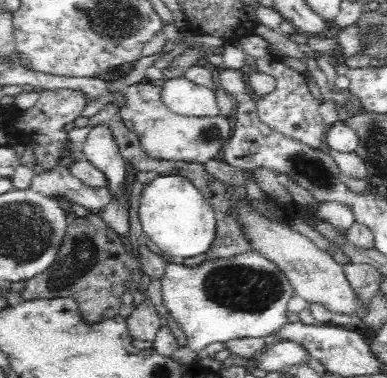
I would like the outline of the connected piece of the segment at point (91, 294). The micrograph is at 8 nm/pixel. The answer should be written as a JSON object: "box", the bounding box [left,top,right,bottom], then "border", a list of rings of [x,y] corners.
{"box":[21,212,142,326],"border":[[[91,212],[84,217],[72,217],[66,223],[62,244],[50,268],[25,281],[21,301],[50,298],[72,298],[77,304],[83,324],[92,326],[118,315],[122,296],[132,293],[142,282],[140,259],[134,254],[129,235],[116,233],[101,217]]]}

